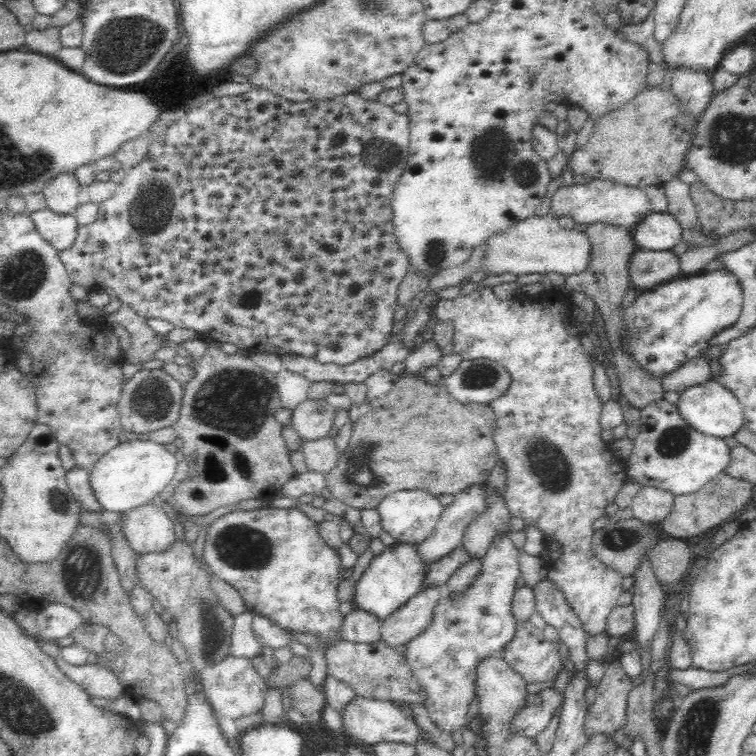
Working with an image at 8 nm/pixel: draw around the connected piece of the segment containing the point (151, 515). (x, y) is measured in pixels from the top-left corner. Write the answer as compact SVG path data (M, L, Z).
M156 503L130 510L122 514L121 520L121 533L139 554L162 552L177 540L171 514L159 510Z

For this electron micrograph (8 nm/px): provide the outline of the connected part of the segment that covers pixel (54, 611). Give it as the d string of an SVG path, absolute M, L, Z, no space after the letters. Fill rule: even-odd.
M58 602L46 605L36 616L38 632L48 641L72 636L82 623L77 610Z

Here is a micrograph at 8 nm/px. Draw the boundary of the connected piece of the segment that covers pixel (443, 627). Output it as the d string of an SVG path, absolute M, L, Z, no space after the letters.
M508 534L494 536L491 548L482 558L482 569L475 582L466 588L466 592L449 596L444 589L442 600L436 604L432 622L426 631L416 638L412 638L406 645L404 659L412 669L412 675L418 679L422 691L428 695L425 708L432 722L444 732L461 732L467 723L466 714L468 706L475 696L476 669L478 663L487 656L492 656L496 651L502 651L506 644L516 636L518 620L511 614L511 598L516 588L517 580L521 576L518 549L510 540Z

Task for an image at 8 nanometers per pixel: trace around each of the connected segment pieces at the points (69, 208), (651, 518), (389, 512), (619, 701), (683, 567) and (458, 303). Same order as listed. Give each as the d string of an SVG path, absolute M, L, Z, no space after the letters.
M62 172L54 176L41 191L47 208L56 214L73 214L80 204L80 192L81 186L75 179L74 172Z
M643 486L634 497L631 508L634 517L642 523L660 524L671 514L674 495L661 488Z
M420 489L400 490L387 495L377 507L383 530L402 544L420 545L429 538L441 520L443 506L437 496Z
M610 659L604 663L604 675L596 686L595 701L588 707L584 732L592 738L601 732L612 736L625 725L627 696L632 690L632 678L620 666L619 660Z
M666 538L650 550L652 571L664 586L684 581L694 564L693 552L685 541Z
M482 286L482 288L475 287L467 296L460 294L452 301L438 300L437 304L429 314L434 316L439 322L451 322L451 326L453 326L453 337L451 338L451 341L453 342L452 352L459 354L462 360L478 360L486 358L500 363L510 373L510 386L506 389L506 392L503 392L496 398L496 400L489 403L490 408L496 415L493 441L495 442L495 447L498 451L497 462L501 462L504 465L506 473L504 491L506 507L508 507L508 511L510 511L512 517L524 521L525 528L526 526L536 525L540 531L543 531L542 535L544 535L545 540L553 540L554 543L558 544L560 549L562 549L562 556L556 560L554 564L550 564L550 571L548 572L547 578L552 581L554 586L557 586L562 591L568 606L574 611L575 616L577 616L582 623L582 629L584 629L586 635L596 636L596 634L603 634L606 631L608 614L612 612L612 609L615 606L619 605L617 600L620 593L624 591L624 586L622 585L623 577L616 572L616 570L606 567L594 555L591 546L592 538L595 534L593 525L596 520L602 519L606 514L606 507L615 502L621 486L626 482L627 474L622 458L618 458L612 450L607 450L600 437L600 433L602 432L602 427L600 427L600 414L602 412L603 404L600 402L598 395L596 395L594 383L592 383L592 365L590 365L590 361L586 359L586 351L584 351L584 348L578 340L579 335L573 336L572 334L569 334L564 327L566 321L574 320L571 316L572 308L574 308L574 305L571 303L570 296L565 295L561 288L558 290L547 290L540 295L530 296L523 293L514 296L511 300L500 300L500 298L496 298L491 287Z

